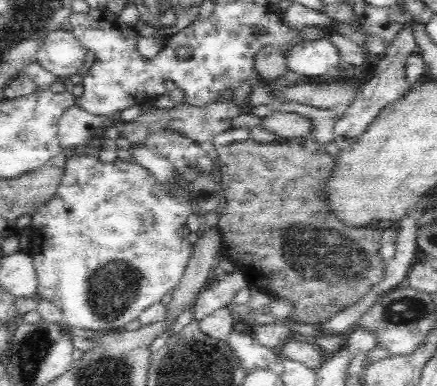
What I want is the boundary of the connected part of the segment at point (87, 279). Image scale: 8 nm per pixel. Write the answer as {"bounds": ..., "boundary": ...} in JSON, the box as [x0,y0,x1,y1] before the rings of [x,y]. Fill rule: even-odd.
{"bounds":[27,152,195,334],"boundary":[[[78,152],[71,153],[66,162],[65,172],[57,189],[56,195],[43,208],[32,215],[32,236],[27,253],[34,261],[36,267],[36,279],[38,279],[37,294],[46,301],[52,302],[63,312],[61,325],[66,328],[82,328],[82,330],[94,330],[99,334],[124,330],[126,324],[136,320],[139,316],[156,304],[167,301],[171,293],[179,286],[183,277],[186,264],[192,254],[192,242],[181,234],[181,229],[186,226],[188,217],[195,212],[194,201],[189,196],[185,185],[178,182],[178,196],[169,196],[167,188],[163,186],[144,166],[135,162],[126,162],[118,159],[115,162],[105,164],[101,162],[96,152],[90,155],[82,155]]]}

